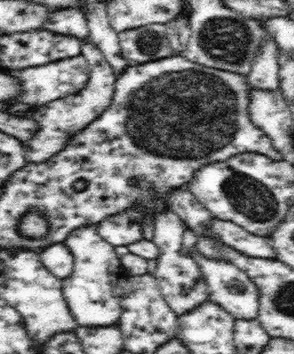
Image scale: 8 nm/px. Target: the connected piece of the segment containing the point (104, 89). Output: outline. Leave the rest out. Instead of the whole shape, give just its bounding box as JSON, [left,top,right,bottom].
[22,39,117,164]

